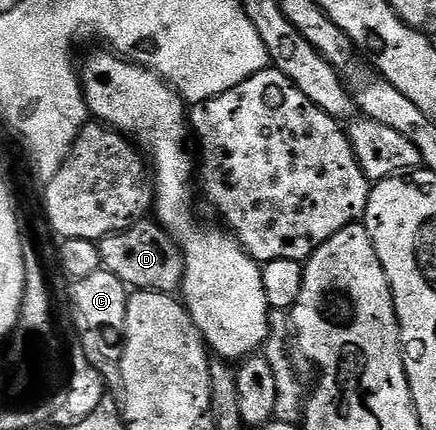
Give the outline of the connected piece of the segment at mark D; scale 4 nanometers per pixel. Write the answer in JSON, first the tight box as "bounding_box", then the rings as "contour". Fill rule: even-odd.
{"bounding_box":[97,219,185,294],"contour":[[[139,219],[127,229],[121,229],[118,233],[113,233],[103,237],[97,242],[102,260],[102,268],[116,275],[116,279],[123,281],[127,287],[134,291],[151,289],[154,293],[173,294],[181,286],[184,275],[185,260],[181,249],[178,248],[177,241],[158,224],[154,219]]]}

